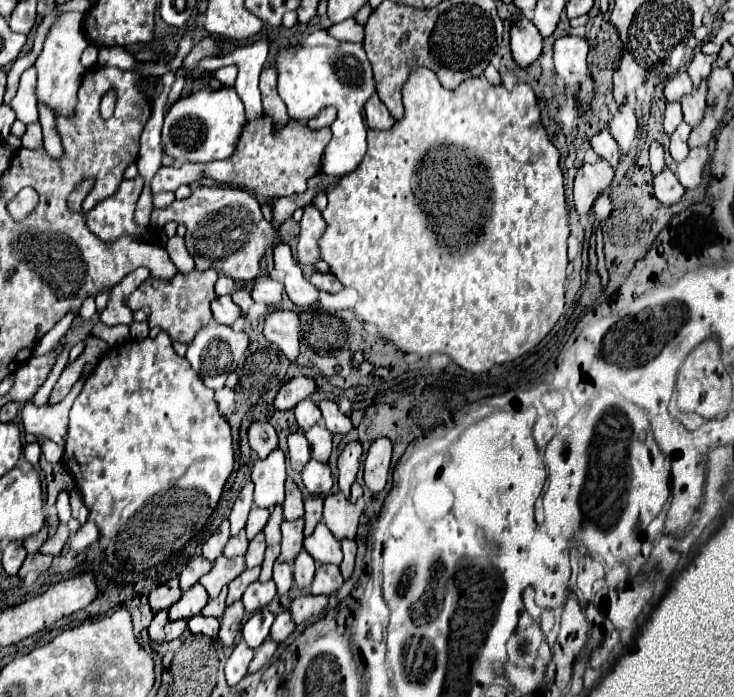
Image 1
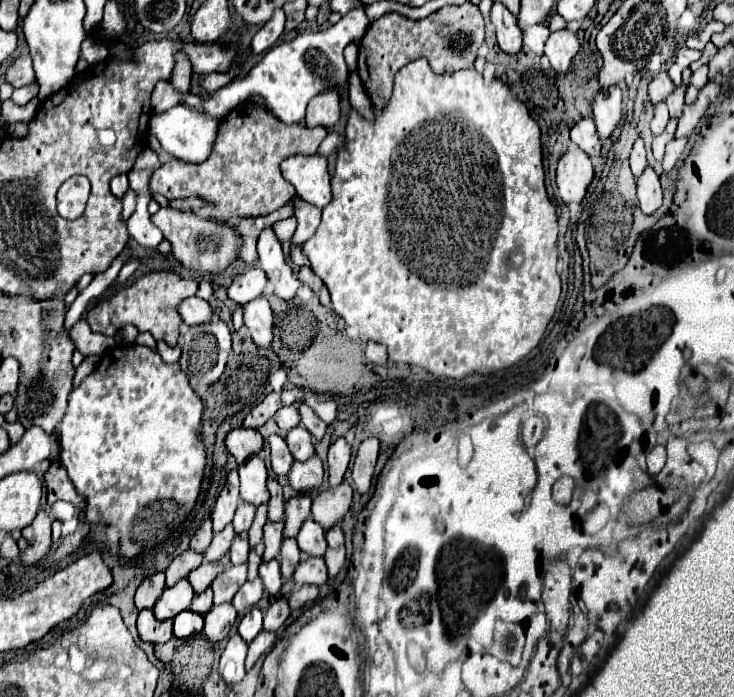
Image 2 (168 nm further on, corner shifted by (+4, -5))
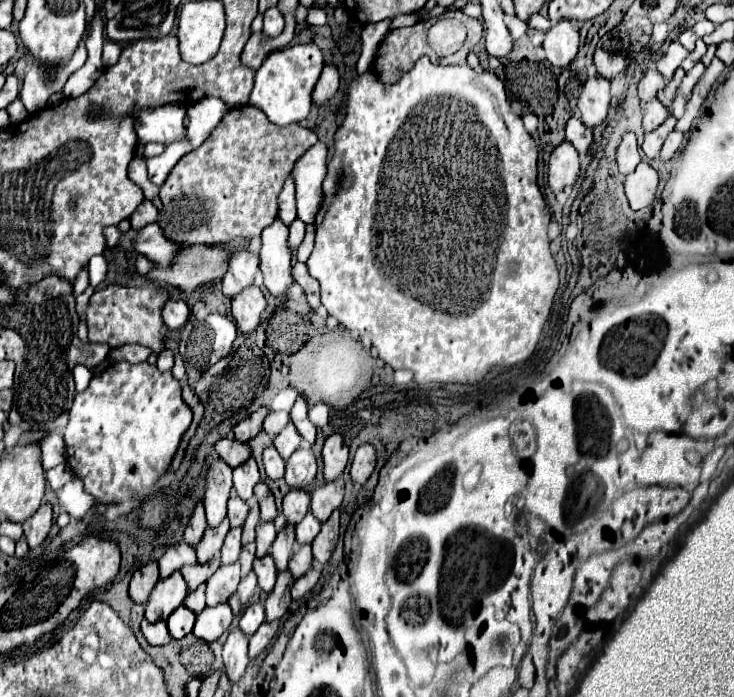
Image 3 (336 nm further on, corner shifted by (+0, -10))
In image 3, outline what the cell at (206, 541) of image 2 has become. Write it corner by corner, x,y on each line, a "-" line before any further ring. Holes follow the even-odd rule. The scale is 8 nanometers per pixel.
196,503
194,511
190,515
190,521
184,529
184,541
190,543
190,545
198,545
200,535
204,533
206,527
208,527
208,523
206,523
206,517
204,517
204,507
202,507
202,503

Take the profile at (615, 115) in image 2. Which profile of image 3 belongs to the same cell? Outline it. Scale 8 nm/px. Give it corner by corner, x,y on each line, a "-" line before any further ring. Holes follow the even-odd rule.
598,75
588,77
578,95
578,111
582,123
590,129
594,125
600,125
608,115
608,107
610,107
610,81

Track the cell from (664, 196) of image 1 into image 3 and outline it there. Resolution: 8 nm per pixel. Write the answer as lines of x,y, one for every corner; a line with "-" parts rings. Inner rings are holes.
638,163
636,171
624,177
624,191
632,209
648,207
654,201
658,187
658,173
648,163

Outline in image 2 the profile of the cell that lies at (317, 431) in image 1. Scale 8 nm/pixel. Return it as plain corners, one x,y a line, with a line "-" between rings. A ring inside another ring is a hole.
296,426
294,430
290,430
286,436
286,442
288,442
292,456
298,462
306,462
308,458
312,458
316,454
314,444
312,444
312,436
308,434
308,430
304,430
304,426

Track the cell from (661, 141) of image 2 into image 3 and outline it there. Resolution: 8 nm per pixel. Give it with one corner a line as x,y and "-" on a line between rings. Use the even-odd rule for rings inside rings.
668,117
668,119
666,119
666,123
662,123
656,131
650,131
650,133
646,133
646,135
644,135
642,151
644,151
644,155
646,155
646,157
654,159
654,157
658,157
658,155
660,155
662,143
664,143
666,135
674,129
674,123
676,123
676,119
674,119
674,117

